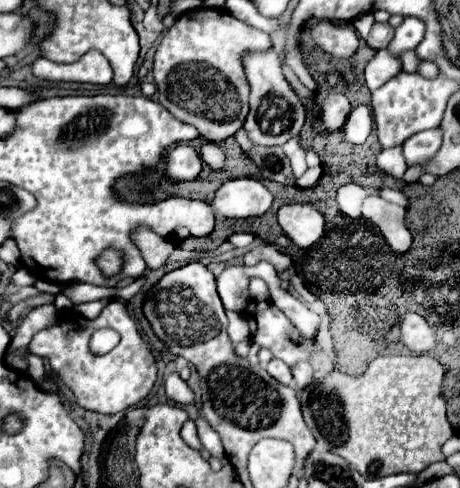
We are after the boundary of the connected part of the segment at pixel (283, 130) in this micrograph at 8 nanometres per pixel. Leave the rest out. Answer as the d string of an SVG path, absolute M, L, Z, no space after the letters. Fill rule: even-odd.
M275 50L263 54L249 52L243 56L243 64L247 80L251 84L251 110L243 128L247 130L249 140L257 146L283 146L287 140L301 132L305 122L305 108L281 72L281 58Z

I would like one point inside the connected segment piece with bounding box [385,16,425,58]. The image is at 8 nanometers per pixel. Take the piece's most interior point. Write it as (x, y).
(408, 36)

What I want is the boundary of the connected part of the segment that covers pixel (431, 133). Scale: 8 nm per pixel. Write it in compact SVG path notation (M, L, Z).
M441 126L429 128L425 132L417 132L403 144L403 154L407 164L421 164L433 158L437 148L441 146Z

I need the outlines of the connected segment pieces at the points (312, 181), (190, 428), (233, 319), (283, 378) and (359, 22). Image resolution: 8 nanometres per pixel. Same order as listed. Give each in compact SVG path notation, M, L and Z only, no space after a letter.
M322 165L319 167L309 168L301 177L296 179L296 185L304 189L314 187L320 179L322 173Z
M187 420L185 424L183 424L183 428L181 428L181 438L185 440L185 444L187 446L191 446L191 448L195 448L195 450L199 450L201 452L201 456L207 460L211 454L201 446L201 442L199 442L199 438L197 438L197 426L195 426L195 422L193 420Z
M227 312L227 318L229 318L229 336L233 344L249 342L249 326L245 316L239 312Z
M273 358L269 364L267 364L267 372L275 378L275 380L279 380L281 384L287 384L287 386L291 386L293 384L293 376L291 376L291 368L283 362L283 360L277 360L277 358Z
M371 12L360 14L357 17L359 18L355 18L352 21L352 24L354 25L356 31L359 32L361 38L366 40L371 30L372 24L375 22L374 17Z

